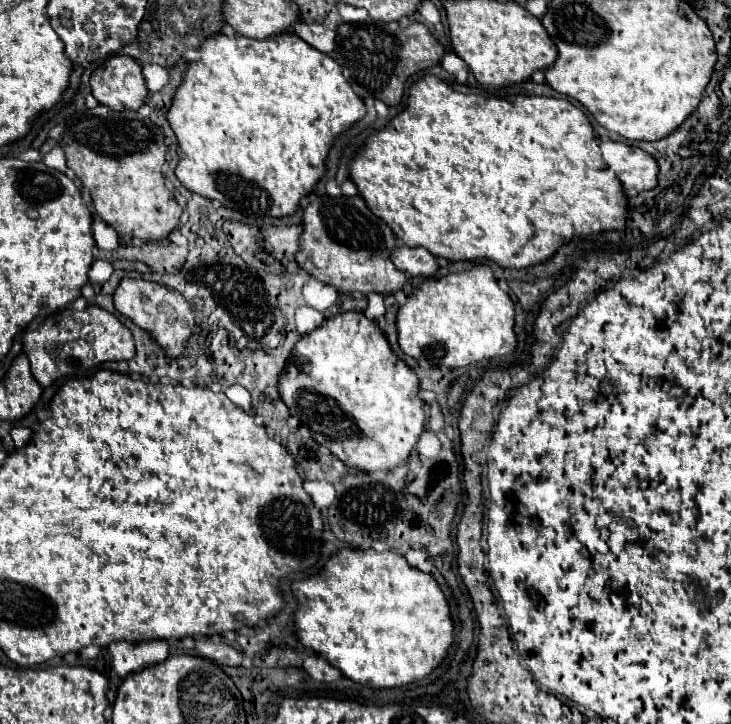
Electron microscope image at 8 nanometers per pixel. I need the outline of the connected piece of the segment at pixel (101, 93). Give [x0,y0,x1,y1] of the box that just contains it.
[90,55,148,111]

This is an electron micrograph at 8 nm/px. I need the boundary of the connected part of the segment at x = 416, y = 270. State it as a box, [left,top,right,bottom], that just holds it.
[392,245,440,279]

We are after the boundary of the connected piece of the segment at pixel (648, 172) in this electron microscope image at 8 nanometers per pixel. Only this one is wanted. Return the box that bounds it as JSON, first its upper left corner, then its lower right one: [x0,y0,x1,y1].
[598,138,660,193]

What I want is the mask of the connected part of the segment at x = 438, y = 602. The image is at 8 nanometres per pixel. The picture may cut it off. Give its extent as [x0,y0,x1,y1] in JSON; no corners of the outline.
[292,549,454,689]

